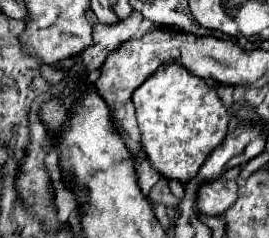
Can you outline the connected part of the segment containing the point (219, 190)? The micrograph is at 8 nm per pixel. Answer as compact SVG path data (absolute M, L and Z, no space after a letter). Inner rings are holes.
M231 168L221 178L205 182L199 190L197 210L209 216L223 214L237 200L237 176L239 168Z

